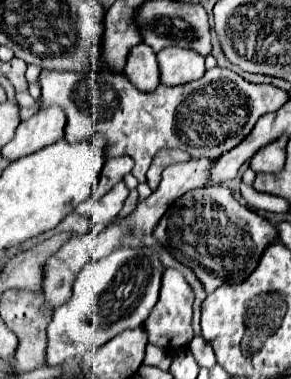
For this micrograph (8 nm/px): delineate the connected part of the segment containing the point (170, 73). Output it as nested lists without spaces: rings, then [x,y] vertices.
[[[167,47],[157,53],[157,59],[163,85],[185,85],[205,73],[205,57],[199,57],[199,53],[191,49]]]

